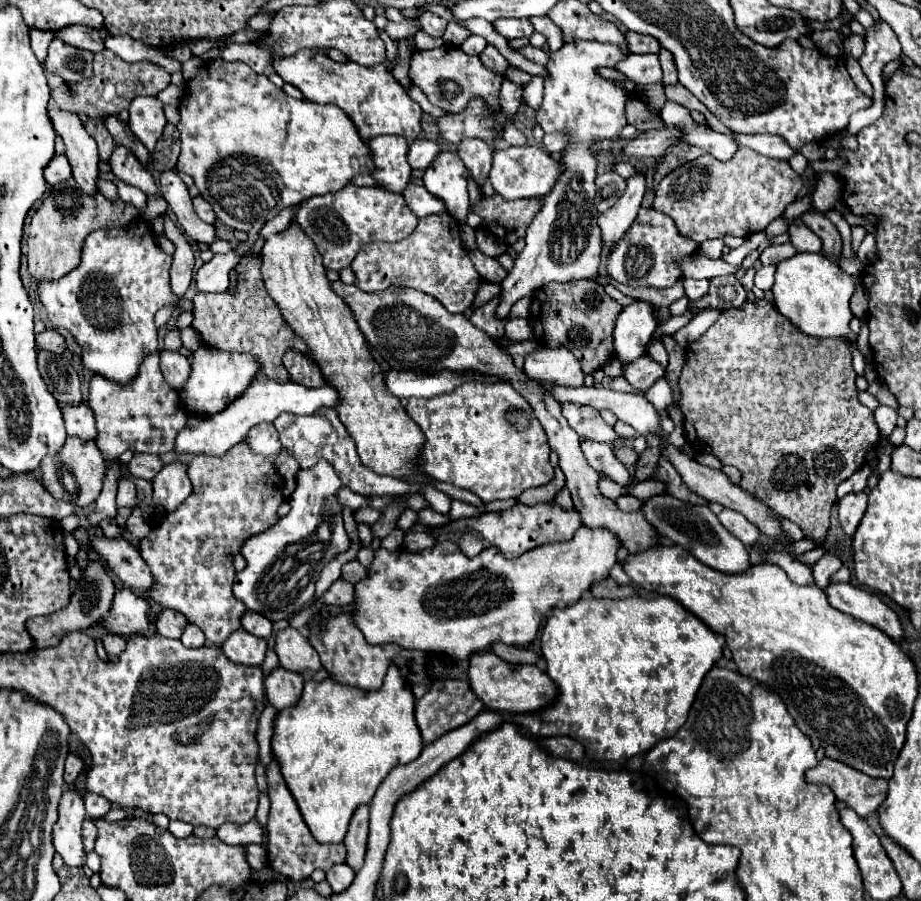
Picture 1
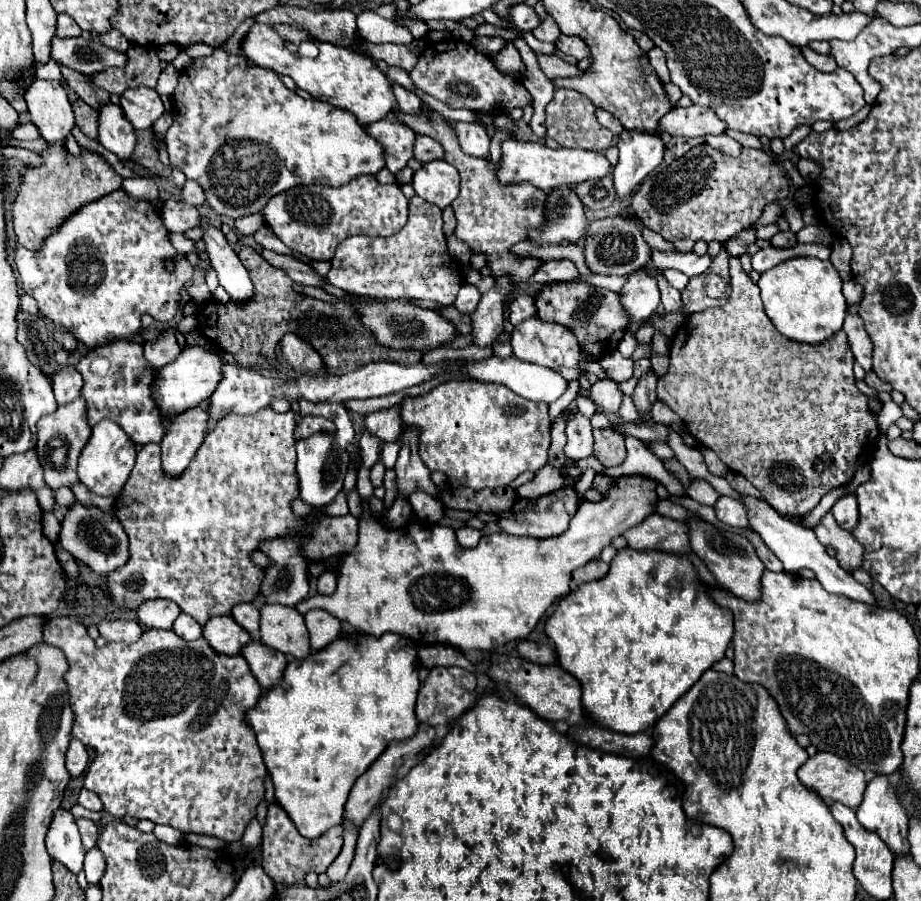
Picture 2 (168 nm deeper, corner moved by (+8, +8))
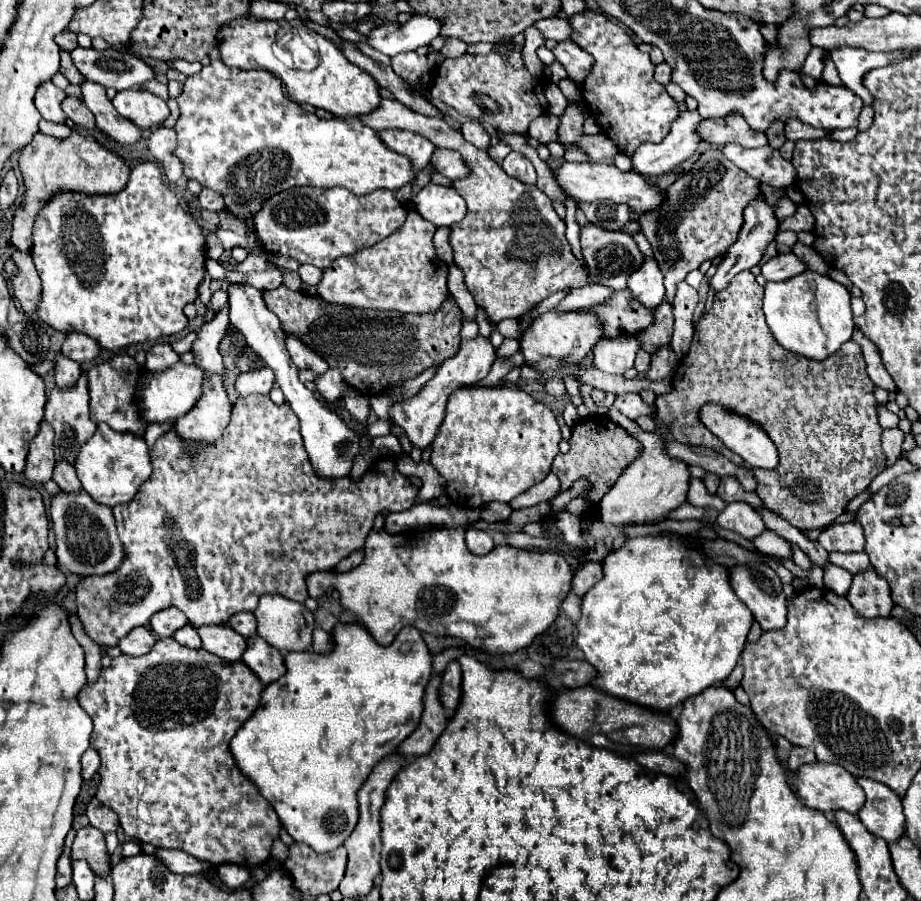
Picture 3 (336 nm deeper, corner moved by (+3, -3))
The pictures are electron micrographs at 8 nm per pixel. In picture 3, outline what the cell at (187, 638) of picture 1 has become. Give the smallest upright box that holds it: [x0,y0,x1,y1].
[174,624,202,648]

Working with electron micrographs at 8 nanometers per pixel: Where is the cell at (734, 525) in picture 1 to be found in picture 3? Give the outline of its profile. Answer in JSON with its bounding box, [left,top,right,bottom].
[718,502,766,540]

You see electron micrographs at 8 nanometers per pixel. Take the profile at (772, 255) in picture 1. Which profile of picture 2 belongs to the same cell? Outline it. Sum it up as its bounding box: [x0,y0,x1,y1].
[771,231,797,247]

